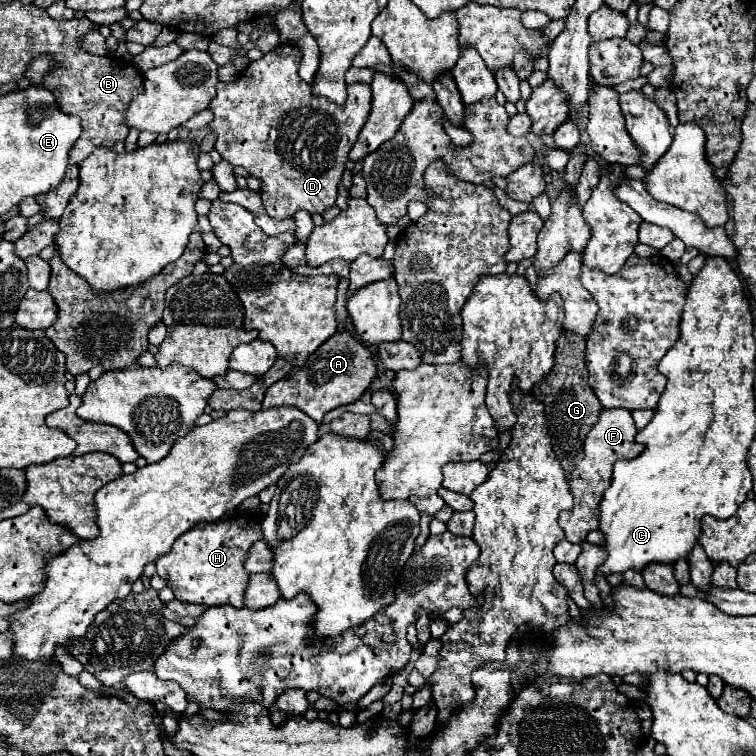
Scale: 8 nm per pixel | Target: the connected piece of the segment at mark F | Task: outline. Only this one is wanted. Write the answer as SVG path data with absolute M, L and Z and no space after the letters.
M603 409L599 415L599 421L591 427L587 433L587 439L583 443L583 459L571 473L571 489L575 497L575 505L569 511L563 511L559 517L559 525L565 531L565 537L571 543L583 543L587 539L587 533L593 529L599 529L597 515L599 515L599 503L603 499L605 489L611 485L611 473L613 463L623 459L635 459L645 449L641 443L635 441L637 427L629 411L625 409Z

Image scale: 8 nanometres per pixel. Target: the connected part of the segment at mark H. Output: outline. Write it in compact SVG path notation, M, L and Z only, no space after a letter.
M247 513L247 517L227 517L219 519L217 523L199 523L197 529L185 531L175 543L173 549L157 559L157 573L167 581L167 585L175 591L175 597L183 603L201 603L207 607L213 605L233 605L233 607L243 607L243 595L247 591L249 583L249 571L245 571L245 555L249 553L249 547L257 541L263 539L261 531L261 519L257 513Z

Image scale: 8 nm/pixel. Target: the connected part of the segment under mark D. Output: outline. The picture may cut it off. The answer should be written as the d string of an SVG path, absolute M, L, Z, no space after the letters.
M281 43L261 59L249 63L249 67L237 77L235 83L217 83L217 97L209 105L209 109L215 113L215 119L209 123L209 127L217 133L215 149L231 165L243 165L253 177L263 179L261 197L271 219L291 217L299 209L309 213L323 213L327 207L335 205L347 155L371 111L369 83L349 85L347 101L343 105L329 103L329 99L311 95L311 85L297 75L299 61L299 47Z

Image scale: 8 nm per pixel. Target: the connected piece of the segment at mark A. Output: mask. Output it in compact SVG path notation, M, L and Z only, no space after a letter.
M337 331L329 337L313 355L309 355L303 367L293 369L285 379L273 383L263 399L263 409L293 405L305 411L317 423L323 421L323 415L335 407L355 403L371 385L377 375L377 363L373 353L357 341L349 331Z

